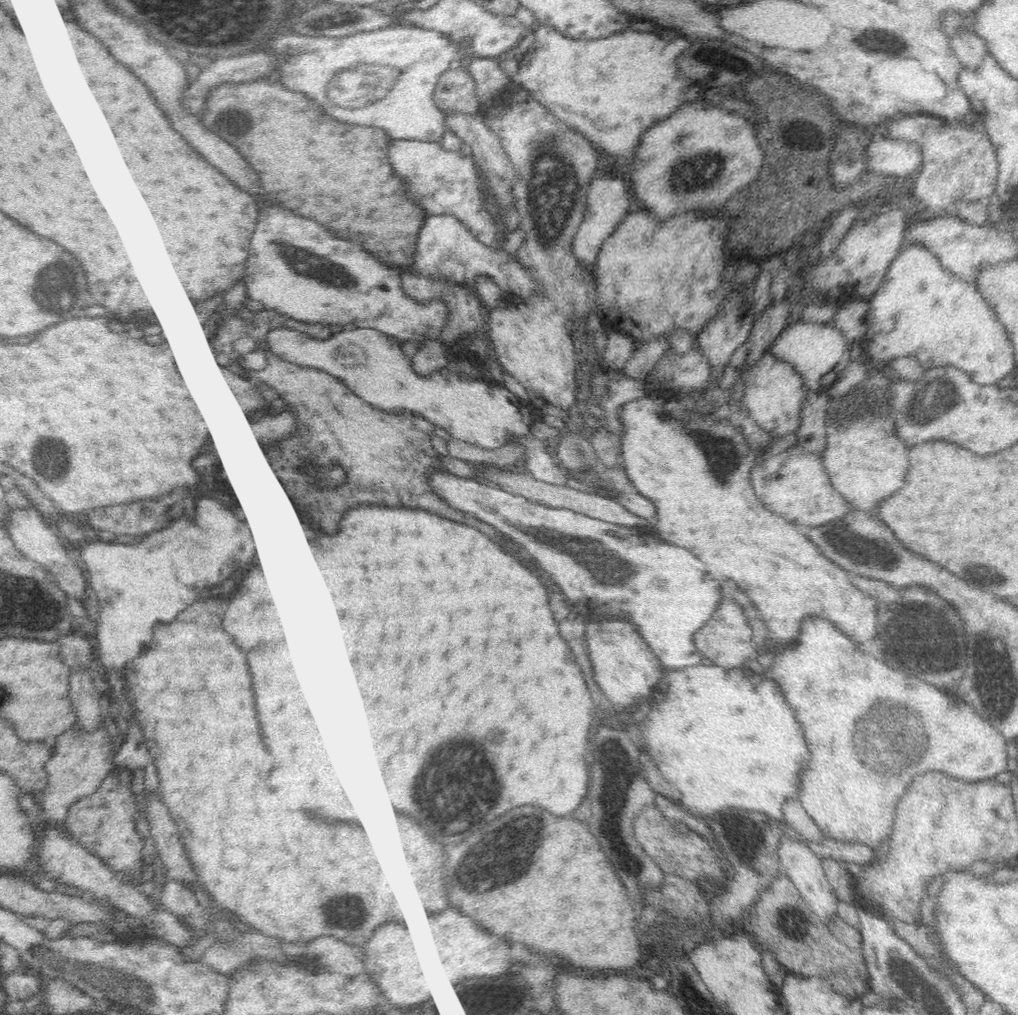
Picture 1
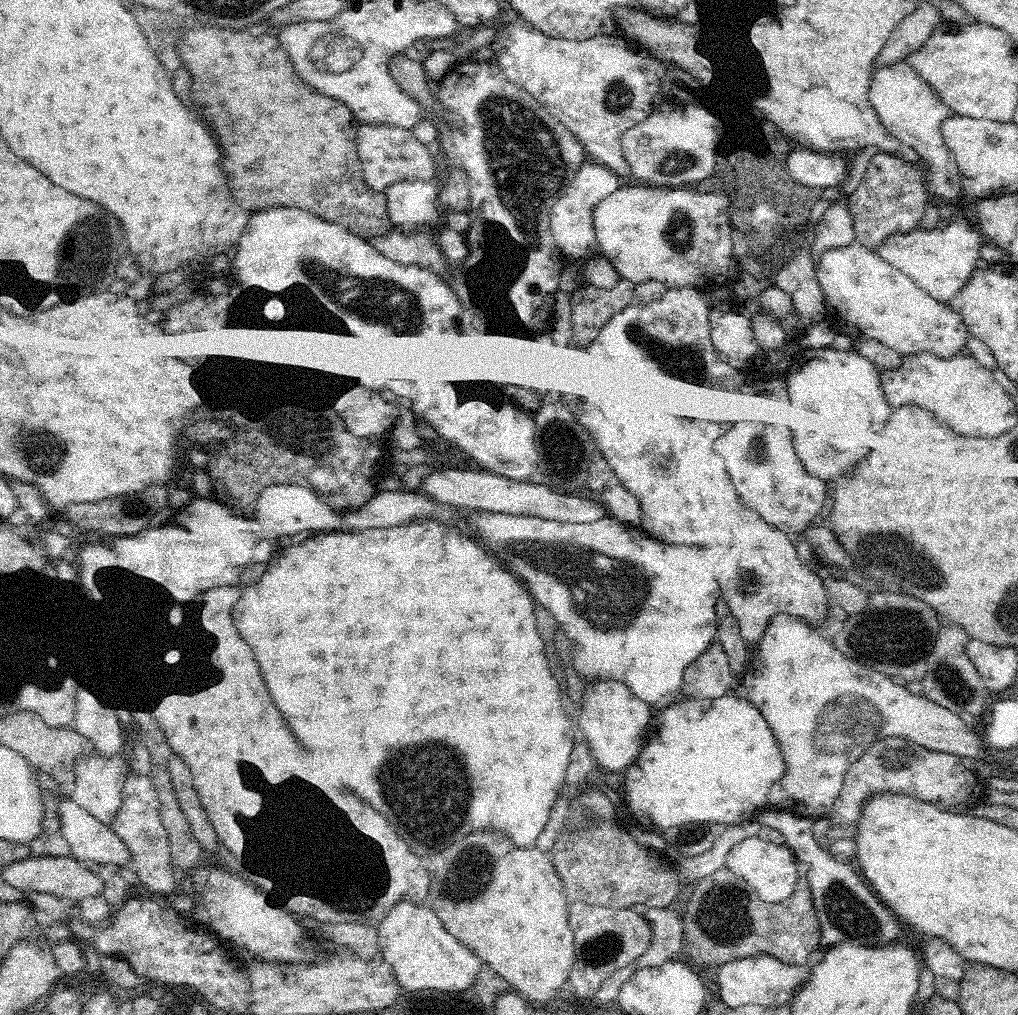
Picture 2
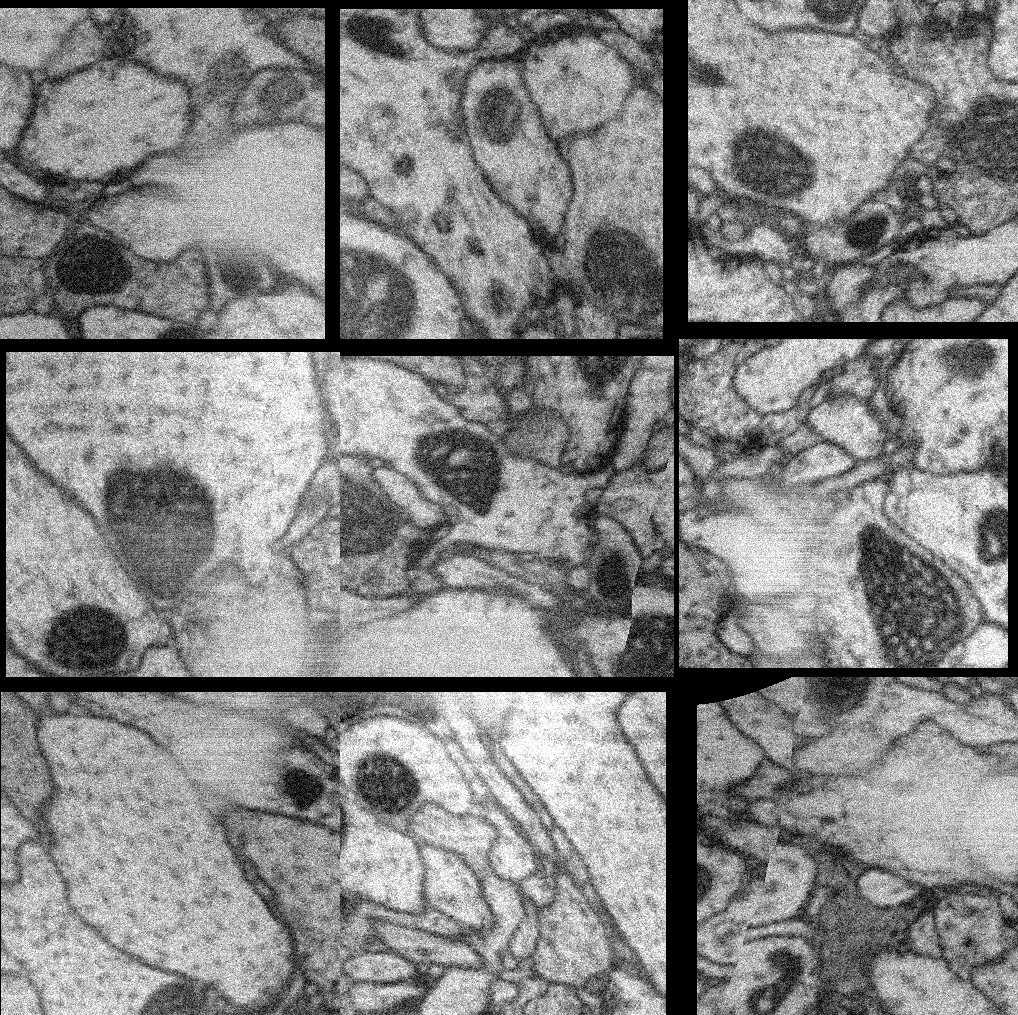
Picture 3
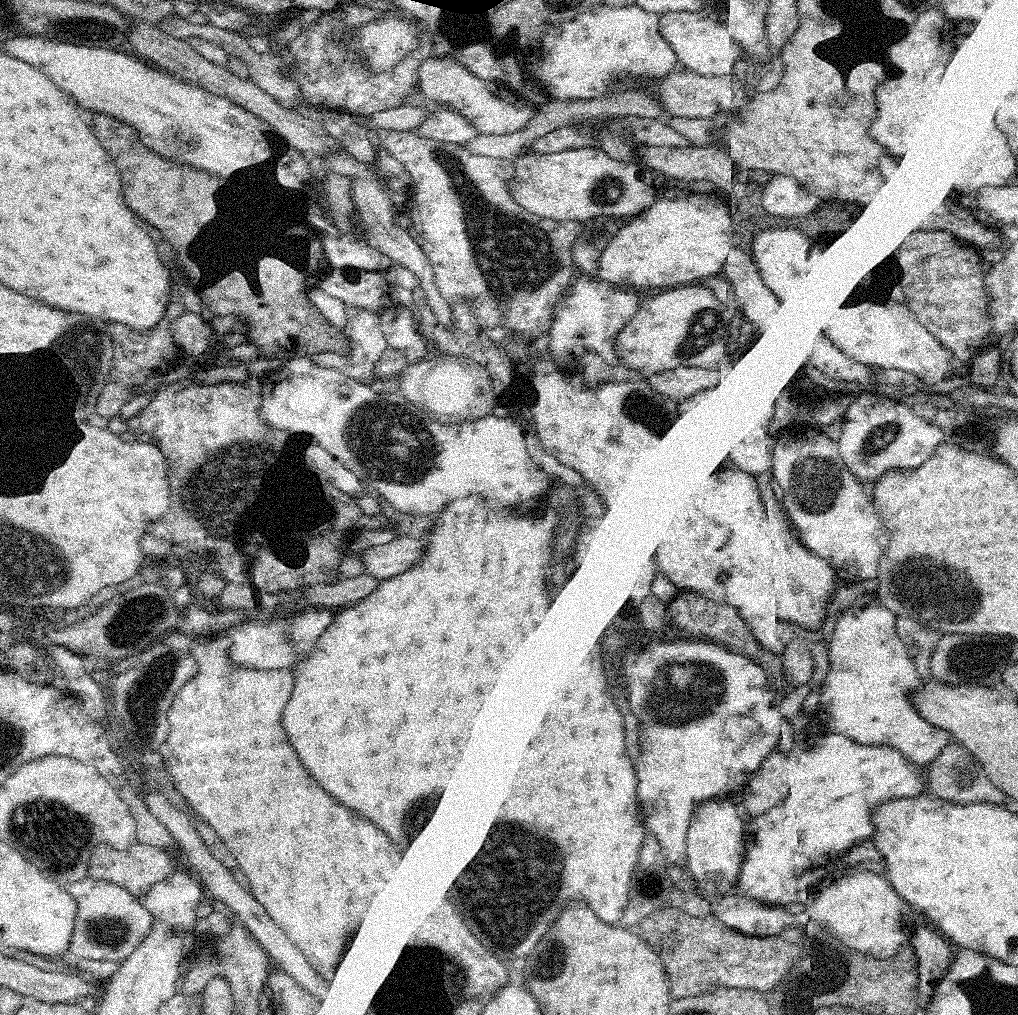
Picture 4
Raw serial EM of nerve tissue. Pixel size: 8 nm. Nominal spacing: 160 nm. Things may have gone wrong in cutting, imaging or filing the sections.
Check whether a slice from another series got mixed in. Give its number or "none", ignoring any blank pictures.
none

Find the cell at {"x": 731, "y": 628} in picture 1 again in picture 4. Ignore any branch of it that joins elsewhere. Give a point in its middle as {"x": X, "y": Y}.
{"x": 772, "y": 785}

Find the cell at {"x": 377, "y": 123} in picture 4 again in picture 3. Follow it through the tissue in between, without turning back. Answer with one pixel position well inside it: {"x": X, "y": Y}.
{"x": 757, "y": 466}

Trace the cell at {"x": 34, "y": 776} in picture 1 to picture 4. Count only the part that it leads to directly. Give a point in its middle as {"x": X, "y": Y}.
{"x": 138, "y": 868}

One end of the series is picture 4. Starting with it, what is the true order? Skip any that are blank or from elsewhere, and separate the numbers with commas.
4, 3, 2, 1

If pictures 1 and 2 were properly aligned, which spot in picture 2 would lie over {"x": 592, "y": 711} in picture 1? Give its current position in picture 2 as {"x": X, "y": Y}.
{"x": 567, "y": 755}

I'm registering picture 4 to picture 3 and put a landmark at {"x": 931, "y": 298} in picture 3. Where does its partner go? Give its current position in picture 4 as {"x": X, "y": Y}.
{"x": 224, "y": 695}

